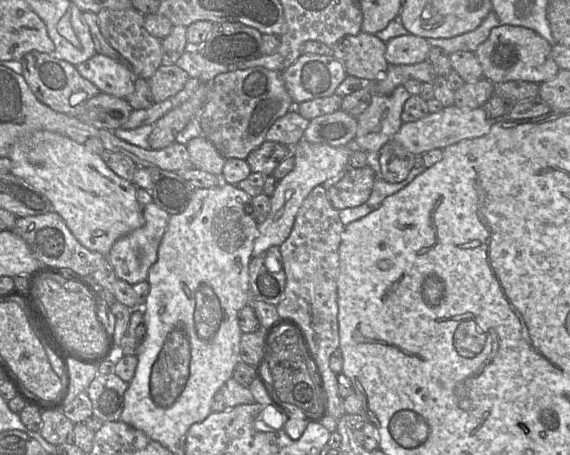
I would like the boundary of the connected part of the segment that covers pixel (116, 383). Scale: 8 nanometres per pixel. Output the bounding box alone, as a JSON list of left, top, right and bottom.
[87,373,129,423]

